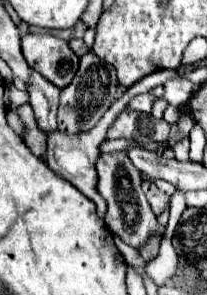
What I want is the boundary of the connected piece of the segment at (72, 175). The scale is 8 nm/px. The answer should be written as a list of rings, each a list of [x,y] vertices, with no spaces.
[[[156,71],[156,73],[152,73],[152,75],[146,75],[144,79],[140,79],[140,83],[134,83],[134,85],[108,109],[108,113],[104,113],[104,117],[100,119],[100,123],[96,123],[94,129],[90,129],[90,131],[86,131],[86,133],[82,133],[82,135],[64,135],[64,133],[60,133],[60,131],[48,133],[48,151],[46,151],[46,163],[48,163],[48,167],[50,167],[56,175],[60,175],[60,177],[64,177],[66,181],[70,181],[70,183],[72,183],[82,195],[86,195],[90,201],[94,201],[96,207],[98,207],[98,217],[100,217],[100,219],[102,219],[104,213],[106,213],[106,201],[102,199],[102,195],[100,195],[98,189],[96,189],[96,183],[98,183],[96,159],[100,157],[98,145],[106,139],[108,127],[112,125],[112,121],[116,119],[116,115],[124,109],[124,105],[126,105],[134,95],[146,93],[146,91],[158,87],[158,85],[164,85],[164,83],[166,83],[168,79],[172,79],[176,73],[178,73],[178,71]]]

